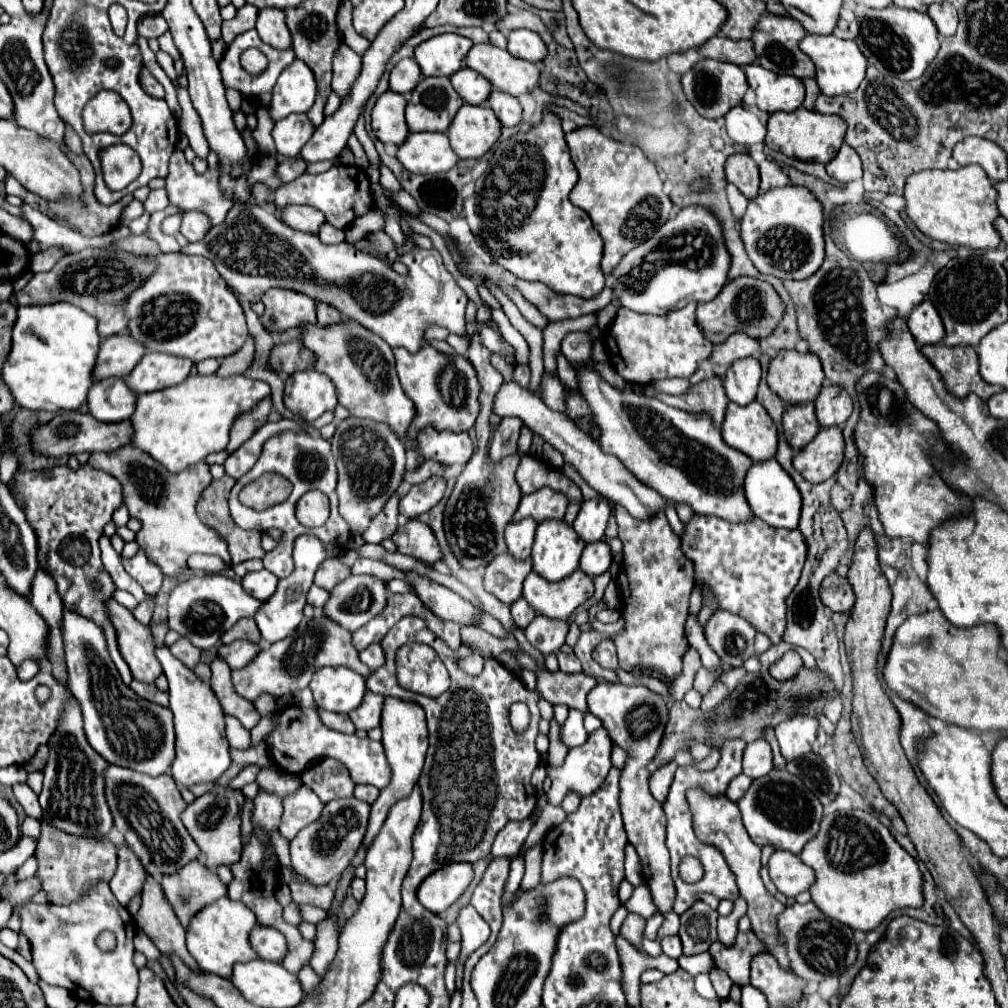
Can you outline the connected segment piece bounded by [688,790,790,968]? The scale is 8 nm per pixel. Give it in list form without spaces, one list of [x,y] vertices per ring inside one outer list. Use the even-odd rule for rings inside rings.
[[[690,790],[688,792],[688,802],[690,802],[692,816],[694,816],[694,832],[696,832],[696,836],[706,844],[716,846],[724,854],[728,866],[732,868],[732,872],[736,876],[736,882],[738,882],[738,888],[740,888],[740,894],[748,902],[748,916],[752,920],[752,930],[770,948],[770,954],[776,956],[780,966],[790,968],[788,958],[786,958],[786,950],[780,944],[778,928],[776,928],[776,918],[778,918],[780,910],[784,910],[784,904],[780,904],[762,884],[762,878],[760,878],[760,866],[762,866],[760,864],[760,846],[756,846],[752,842],[752,838],[748,836],[748,832],[746,832],[746,828],[742,824],[742,816],[740,816],[738,806],[734,802],[730,802],[726,796],[722,796],[722,798],[712,796],[710,798],[702,790]]]

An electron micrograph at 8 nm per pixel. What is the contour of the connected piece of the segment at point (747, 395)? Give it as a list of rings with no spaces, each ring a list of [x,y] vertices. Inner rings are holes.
[[[756,358],[736,360],[724,378],[724,390],[730,402],[740,406],[750,404],[756,398],[756,388],[760,382],[760,364]]]

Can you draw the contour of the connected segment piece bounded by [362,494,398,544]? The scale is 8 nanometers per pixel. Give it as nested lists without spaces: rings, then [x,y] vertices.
[[[394,494],[382,512],[370,522],[368,530],[362,534],[366,542],[370,544],[380,544],[384,538],[390,538],[396,532],[396,516],[398,516],[398,494]]]

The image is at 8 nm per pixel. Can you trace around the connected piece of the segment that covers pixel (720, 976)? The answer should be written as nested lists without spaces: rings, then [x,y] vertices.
[[[712,968],[710,970],[710,980],[712,980],[712,986],[716,990],[716,994],[726,1000],[728,994],[730,994],[730,988],[732,988],[732,980],[728,978],[728,974],[724,974],[720,968]]]

